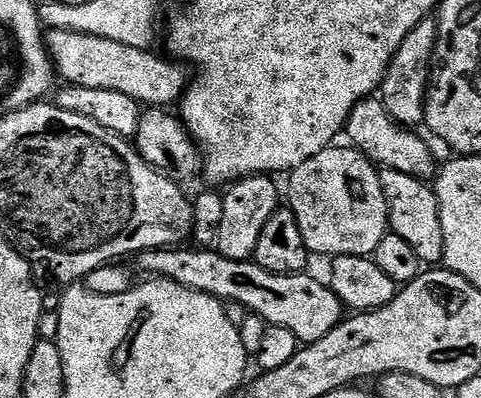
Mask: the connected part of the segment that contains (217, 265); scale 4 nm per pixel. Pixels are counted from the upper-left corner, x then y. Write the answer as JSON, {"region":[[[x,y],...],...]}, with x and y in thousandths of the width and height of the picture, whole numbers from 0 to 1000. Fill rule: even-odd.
{"region":[[[343,623],[337,628],[297,628],[281,641],[279,658],[291,678],[301,678],[301,691],[362,704],[387,724],[403,724],[412,734],[428,734],[437,744],[457,751],[459,759],[493,759],[516,779],[518,789],[545,794],[561,819],[578,824],[603,824],[611,844],[626,864],[638,864],[653,854],[669,854],[678,834],[686,834],[717,796],[719,771],[707,746],[694,736],[688,716],[663,709],[647,698],[647,686],[628,688],[572,688],[553,683],[530,653],[497,658],[478,653],[470,643],[449,636],[441,623],[397,623],[399,628],[374,628],[383,623]]]}

